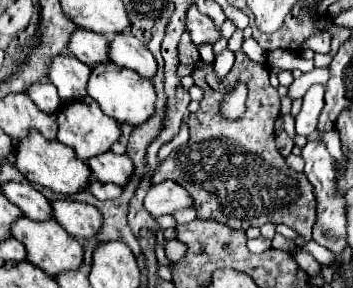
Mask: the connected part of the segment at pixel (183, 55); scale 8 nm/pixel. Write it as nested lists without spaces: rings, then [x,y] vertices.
[[[185,31],[181,41],[179,41],[179,61],[181,61],[181,67],[179,67],[179,75],[191,75],[195,71],[195,65],[201,61],[199,57],[199,51],[197,47],[191,43],[191,35]]]

